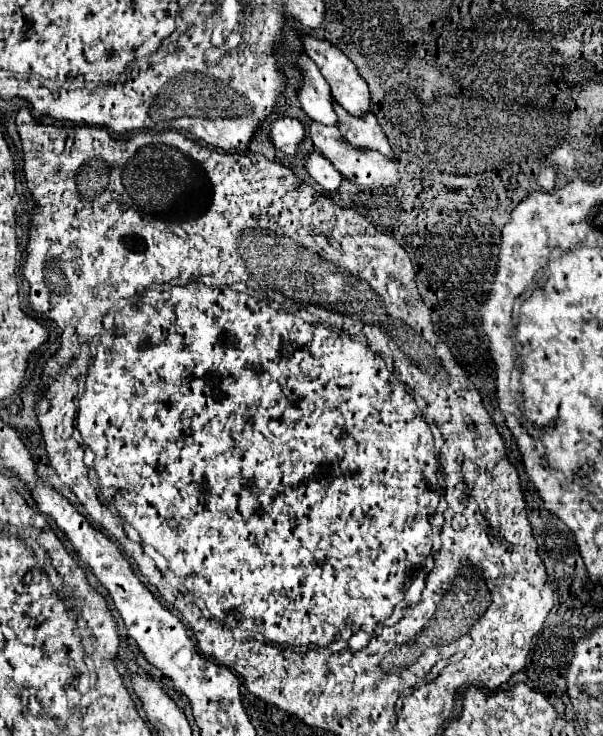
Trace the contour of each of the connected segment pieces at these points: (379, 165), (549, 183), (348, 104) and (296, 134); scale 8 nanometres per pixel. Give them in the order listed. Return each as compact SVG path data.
M309 121L307 123L307 133L309 133L313 145L321 151L321 155L327 157L337 171L341 171L347 179L351 179L359 187L363 187L363 189L389 187L389 185L395 185L399 181L397 167L391 159L387 159L385 155L379 155L377 151L355 151L355 147L351 147L351 143L347 143L343 139L343 135L339 133L339 129L335 125L329 127L329 125L323 125L323 123Z
M547 167L545 171L541 171L539 187L545 189L545 191L551 191L555 187L555 169L553 167Z
M297 31L297 37L301 39L303 43L303 49L305 53L317 63L317 67L321 69L323 77L327 79L329 87L331 87L331 95L333 99L351 115L363 115L367 113L371 107L369 107L369 89L367 89L367 83L363 81L363 77L359 77L355 65L351 63L351 59L347 59L341 49L337 49L333 43L325 41L325 39L317 39L313 35L305 35L301 31Z
M277 119L269 125L271 143L285 155L295 155L297 145L303 141L305 127L299 119Z

